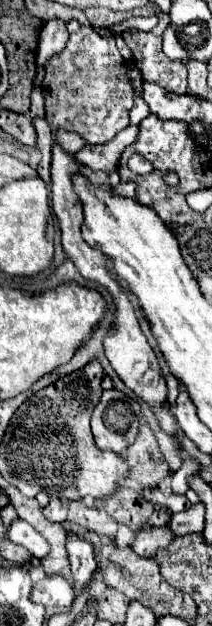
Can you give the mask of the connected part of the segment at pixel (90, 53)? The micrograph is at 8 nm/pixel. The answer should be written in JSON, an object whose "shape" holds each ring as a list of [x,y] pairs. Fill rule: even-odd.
{"shape":[[[89,24],[77,34],[69,36],[67,46],[51,56],[45,64],[43,96],[45,96],[45,118],[53,130],[67,130],[83,136],[87,144],[105,144],[117,132],[129,126],[129,110],[133,108],[133,86],[127,76],[127,62],[119,54],[113,38],[101,38]]]}

